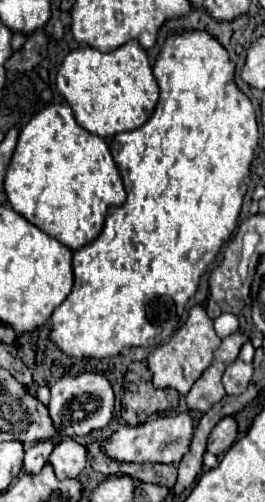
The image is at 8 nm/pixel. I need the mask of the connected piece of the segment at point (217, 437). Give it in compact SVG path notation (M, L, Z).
M225 417L213 427L207 439L207 451L213 455L221 455L235 443L235 439L237 439L237 423L233 417Z

